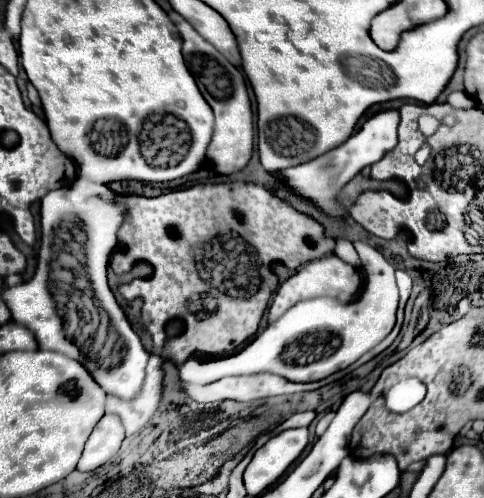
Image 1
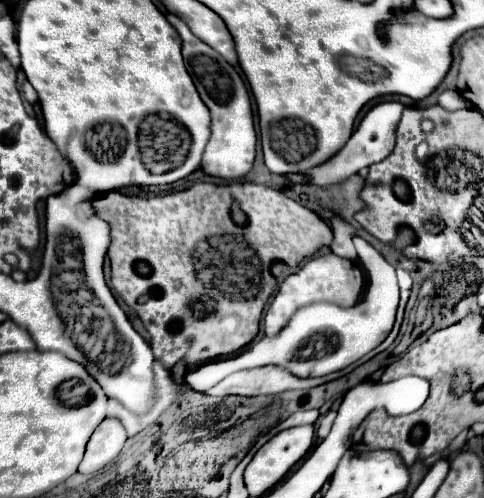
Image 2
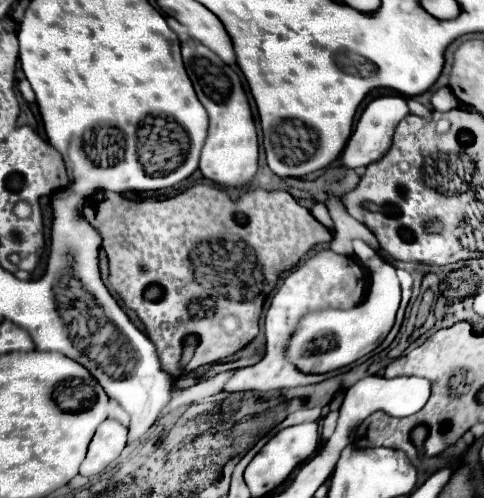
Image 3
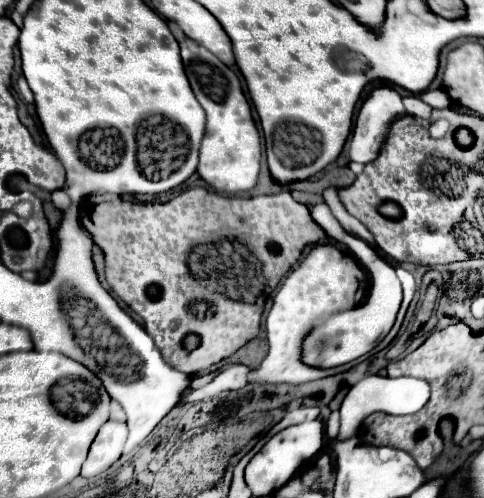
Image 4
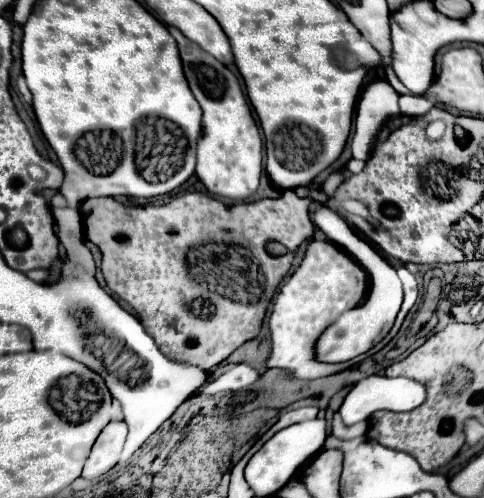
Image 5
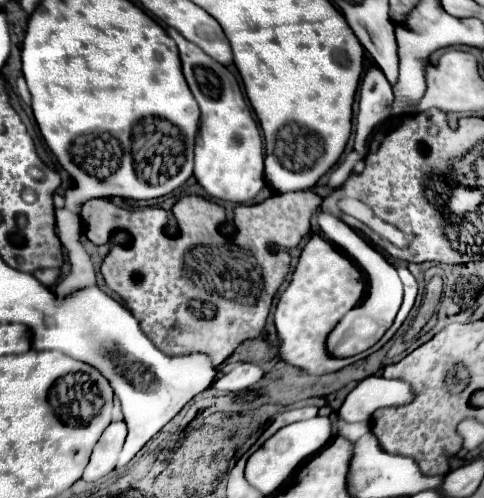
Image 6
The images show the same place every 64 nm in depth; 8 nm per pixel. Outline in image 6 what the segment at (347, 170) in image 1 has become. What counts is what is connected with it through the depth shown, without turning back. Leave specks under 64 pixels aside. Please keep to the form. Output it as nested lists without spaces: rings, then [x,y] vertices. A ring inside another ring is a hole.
[[[376,64],[368,66],[360,84],[360,112],[354,144],[360,154],[366,154],[368,138],[372,136],[372,130],[388,116],[388,106],[392,100],[392,86],[382,70]]]

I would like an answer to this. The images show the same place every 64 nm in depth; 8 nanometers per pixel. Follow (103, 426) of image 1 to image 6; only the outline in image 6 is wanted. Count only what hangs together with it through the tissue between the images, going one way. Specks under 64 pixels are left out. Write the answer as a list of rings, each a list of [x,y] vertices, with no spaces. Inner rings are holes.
[[[112,422],[104,430],[98,444],[94,446],[92,458],[90,458],[90,462],[88,462],[86,470],[84,470],[82,480],[98,482],[106,474],[110,474],[118,464],[118,456],[120,456],[124,438],[126,438],[126,424],[124,422]]]

